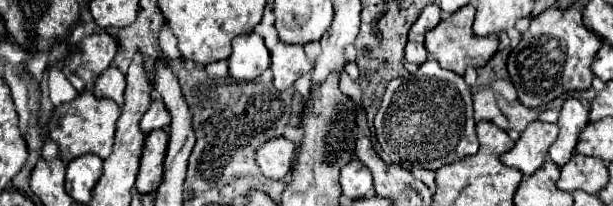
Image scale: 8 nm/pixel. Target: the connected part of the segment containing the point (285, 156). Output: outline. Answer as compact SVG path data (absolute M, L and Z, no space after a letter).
M284 137L270 139L256 151L256 161L260 171L268 179L284 179L284 175L292 169L296 145Z

